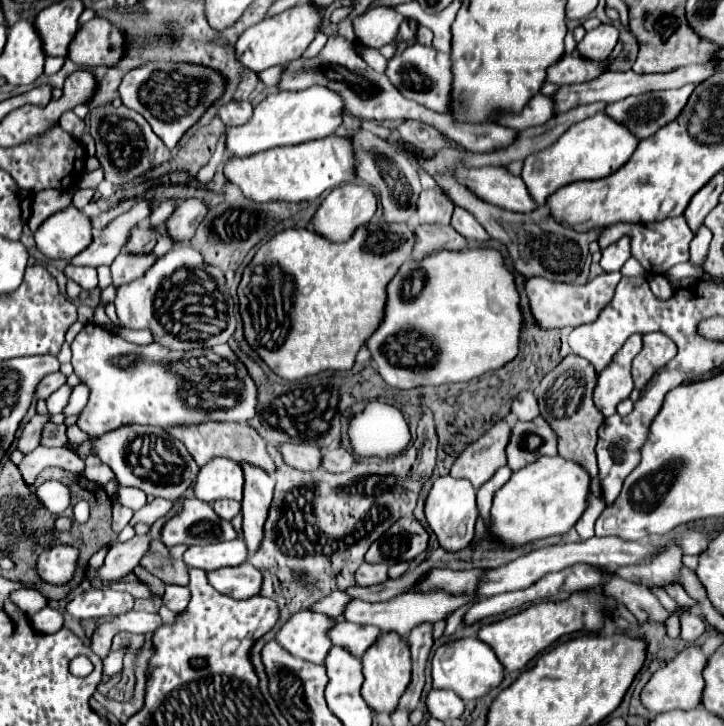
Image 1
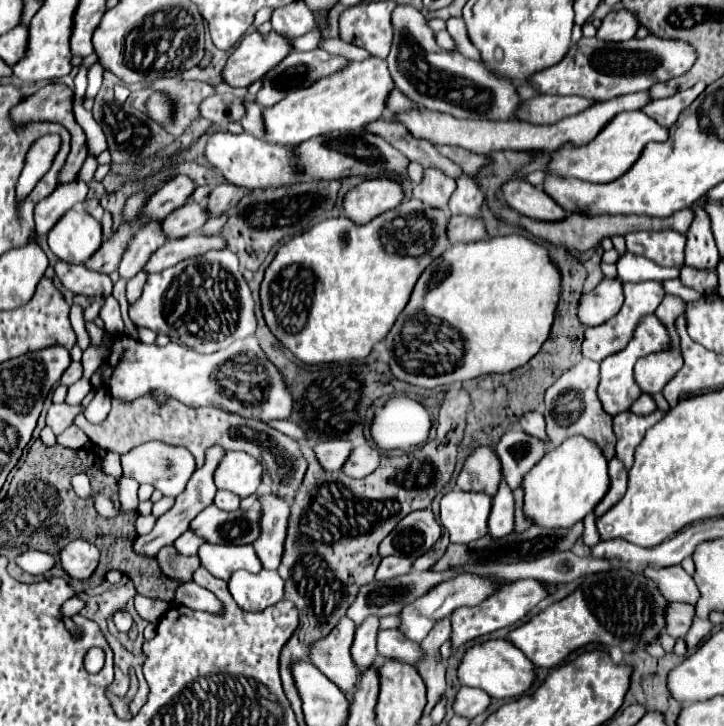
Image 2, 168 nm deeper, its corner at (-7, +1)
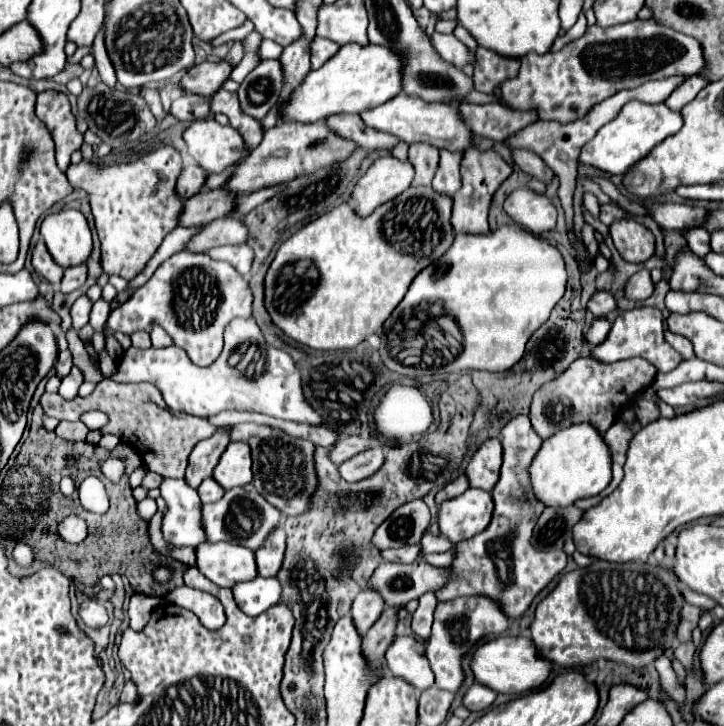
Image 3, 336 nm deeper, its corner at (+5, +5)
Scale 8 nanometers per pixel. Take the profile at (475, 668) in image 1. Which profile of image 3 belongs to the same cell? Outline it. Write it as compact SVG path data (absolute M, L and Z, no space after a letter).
M496 637L476 649L472 655L472 671L478 683L494 689L496 693L524 693L538 689L552 673L552 663L544 659L530 637Z

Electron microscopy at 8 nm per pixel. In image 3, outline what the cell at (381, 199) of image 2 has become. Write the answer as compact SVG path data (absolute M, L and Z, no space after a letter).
M392 155L376 159L352 193L358 215L370 215L376 207L406 191L412 179L414 167L410 161L400 161Z

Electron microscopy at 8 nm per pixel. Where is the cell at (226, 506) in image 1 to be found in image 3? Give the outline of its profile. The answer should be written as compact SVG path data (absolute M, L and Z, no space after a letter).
M214 477L204 479L196 491L198 491L198 495L200 495L200 501L202 501L202 503L218 501L218 499L224 495L224 489L216 483L216 479L214 479Z

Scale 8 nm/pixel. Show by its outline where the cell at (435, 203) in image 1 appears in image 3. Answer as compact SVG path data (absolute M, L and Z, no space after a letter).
M412 143L408 149L408 159L416 169L416 177L412 185L430 185L432 175L436 173L438 149L428 143Z

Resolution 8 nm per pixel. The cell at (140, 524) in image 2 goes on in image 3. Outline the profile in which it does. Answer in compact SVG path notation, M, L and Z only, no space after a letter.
M146 497L144 501L138 503L138 513L142 515L142 519L152 519L152 515L156 513L156 501Z

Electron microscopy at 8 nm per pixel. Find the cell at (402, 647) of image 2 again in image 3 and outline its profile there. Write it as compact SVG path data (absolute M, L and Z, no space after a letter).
M396 637L386 651L388 669L394 677L404 679L412 687L426 691L434 685L432 669L424 659L424 645L412 637Z

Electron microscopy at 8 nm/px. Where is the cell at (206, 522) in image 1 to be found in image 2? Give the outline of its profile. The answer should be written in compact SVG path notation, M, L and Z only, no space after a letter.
M214 505L200 511L192 523L190 531L204 537L208 543L232 543L246 545L258 539L260 535L260 507L254 505L250 511L232 511L226 513Z

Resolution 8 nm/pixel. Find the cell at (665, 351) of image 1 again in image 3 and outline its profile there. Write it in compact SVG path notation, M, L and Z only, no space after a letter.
M580 357L576 363L560 375L560 379L554 379L552 383L546 383L540 387L540 391L534 395L530 405L530 421L534 431L548 439L556 431L574 425L574 423L594 423L600 433L606 433L606 429L618 419L620 411L628 409L630 403L636 401L640 391L648 389L652 385L652 379L656 377L656 367L648 363L646 359L624 359L616 363L602 363L594 357Z

